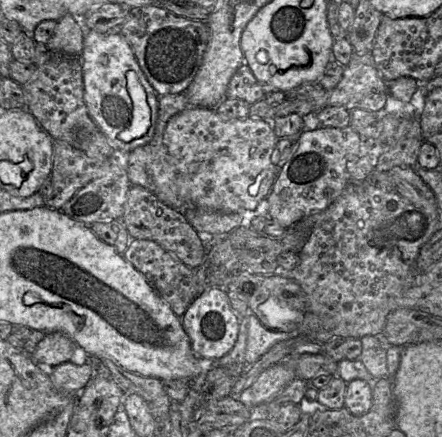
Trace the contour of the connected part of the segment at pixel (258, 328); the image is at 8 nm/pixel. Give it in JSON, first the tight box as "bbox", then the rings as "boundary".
{"bbox":[239,312,299,365],"boundary":[[[251,312],[245,316],[239,315],[239,317],[240,322],[243,318],[247,320],[248,337],[246,362],[249,365],[255,363],[274,344],[294,336],[299,336],[298,332],[284,332],[268,329]]]}

